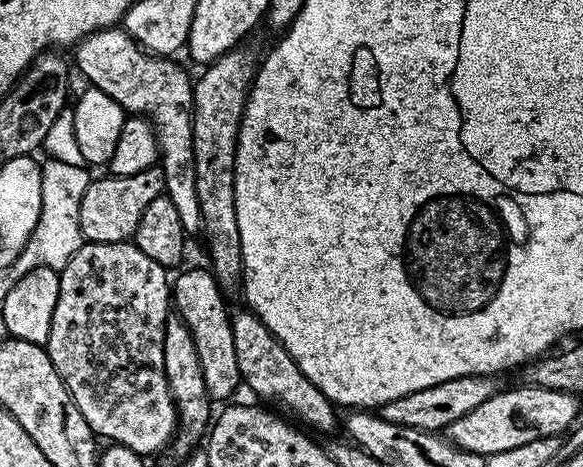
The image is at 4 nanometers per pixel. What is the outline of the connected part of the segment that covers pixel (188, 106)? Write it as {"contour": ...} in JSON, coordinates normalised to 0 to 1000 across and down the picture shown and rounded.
{"contour":[[[204,56],[166,64],[151,73],[127,99],[123,116],[127,143],[154,173],[153,180],[184,206],[190,206],[216,242],[235,248],[252,248],[268,283],[273,353],[281,368],[283,413],[305,448],[309,478],[314,480],[319,503],[334,505],[345,493],[341,463],[341,428],[334,409],[334,334],[331,287],[331,171],[300,133],[286,120],[261,118],[244,105],[240,96],[216,66]]]}

